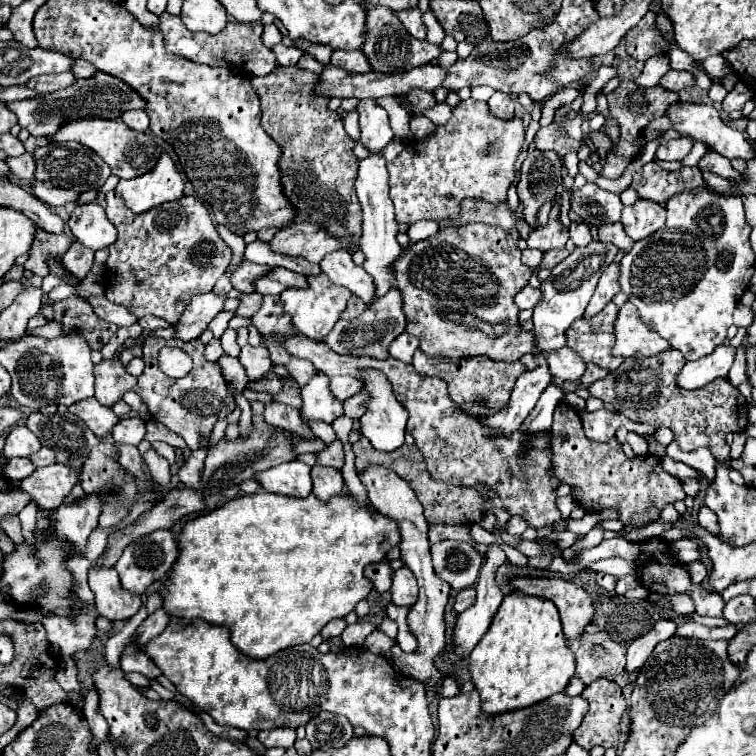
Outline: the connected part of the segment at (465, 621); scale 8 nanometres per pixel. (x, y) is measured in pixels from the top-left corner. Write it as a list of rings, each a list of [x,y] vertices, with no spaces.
[[[491,545],[489,547],[489,551],[487,551],[487,561],[485,561],[485,565],[481,567],[481,575],[479,575],[479,581],[477,581],[477,599],[475,599],[475,603],[469,607],[469,609],[465,609],[463,613],[459,613],[457,617],[455,617],[455,621],[453,621],[453,635],[451,635],[451,643],[453,643],[453,649],[455,649],[455,653],[457,653],[457,657],[459,659],[467,659],[469,655],[471,655],[471,651],[475,649],[475,645],[481,641],[481,637],[487,633],[487,629],[489,629],[489,625],[491,625],[491,619],[493,619],[493,615],[497,613],[497,609],[499,609],[499,605],[501,605],[501,601],[503,601],[503,593],[501,593],[501,589],[497,587],[497,583],[495,583],[495,571],[497,571],[497,567],[499,565],[503,565],[507,561],[507,557],[505,557],[505,553],[497,547],[497,545]]]

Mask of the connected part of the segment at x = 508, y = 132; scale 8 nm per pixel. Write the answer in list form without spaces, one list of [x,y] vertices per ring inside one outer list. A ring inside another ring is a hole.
[[[467,99],[453,107],[453,115],[445,125],[437,125],[423,139],[407,139],[405,149],[397,159],[387,163],[389,169],[389,197],[395,205],[397,223],[413,225],[419,219],[457,219],[463,199],[483,199],[489,203],[505,203],[507,191],[515,181],[515,161],[523,149],[525,129],[519,117],[499,119],[495,117],[487,103]]]

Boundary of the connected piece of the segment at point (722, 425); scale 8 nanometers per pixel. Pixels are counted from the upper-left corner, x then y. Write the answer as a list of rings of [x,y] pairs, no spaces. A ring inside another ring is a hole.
[[[677,349],[663,351],[657,357],[645,359],[625,359],[625,363],[611,371],[605,379],[595,381],[589,387],[591,397],[611,403],[631,421],[647,423],[653,427],[671,427],[675,433],[675,443],[683,451],[693,451],[699,447],[709,447],[717,461],[729,459],[729,445],[725,443],[727,433],[741,433],[747,427],[747,401],[729,383],[729,379],[715,379],[697,391],[681,391],[673,385],[677,371],[685,365],[683,355]]]

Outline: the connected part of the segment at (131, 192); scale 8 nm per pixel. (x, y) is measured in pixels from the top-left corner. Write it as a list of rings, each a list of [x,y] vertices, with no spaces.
[[[165,151],[151,171],[135,179],[121,179],[117,185],[117,193],[123,195],[133,213],[143,213],[161,203],[181,199],[183,189],[183,177]]]

